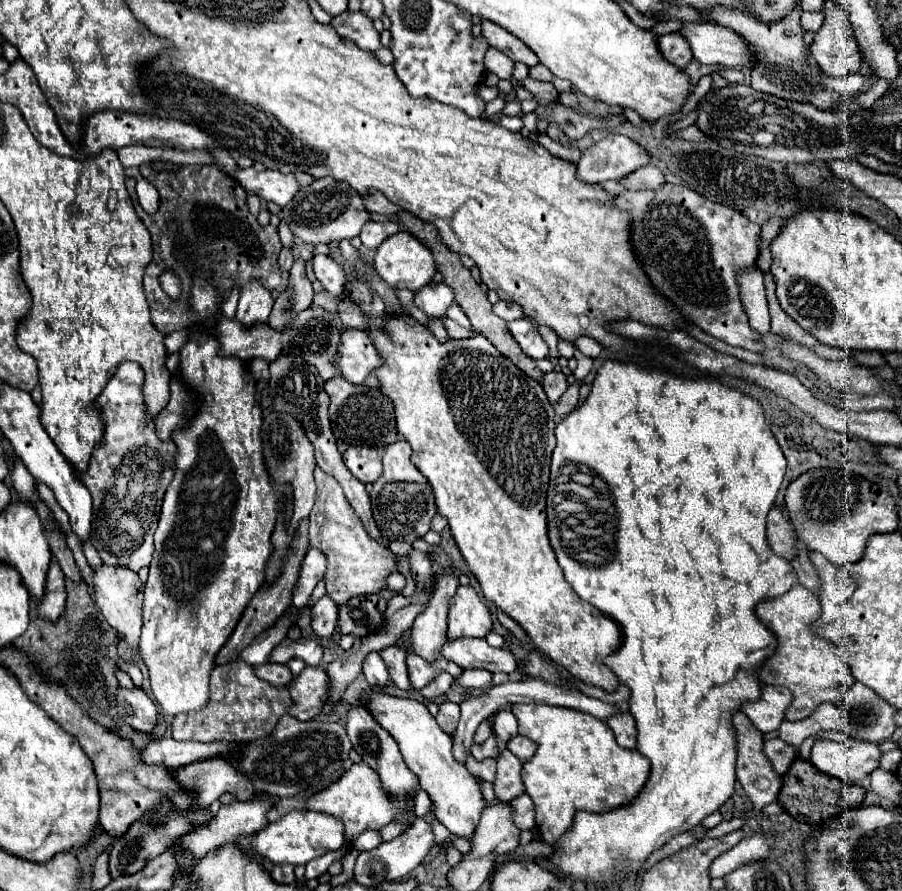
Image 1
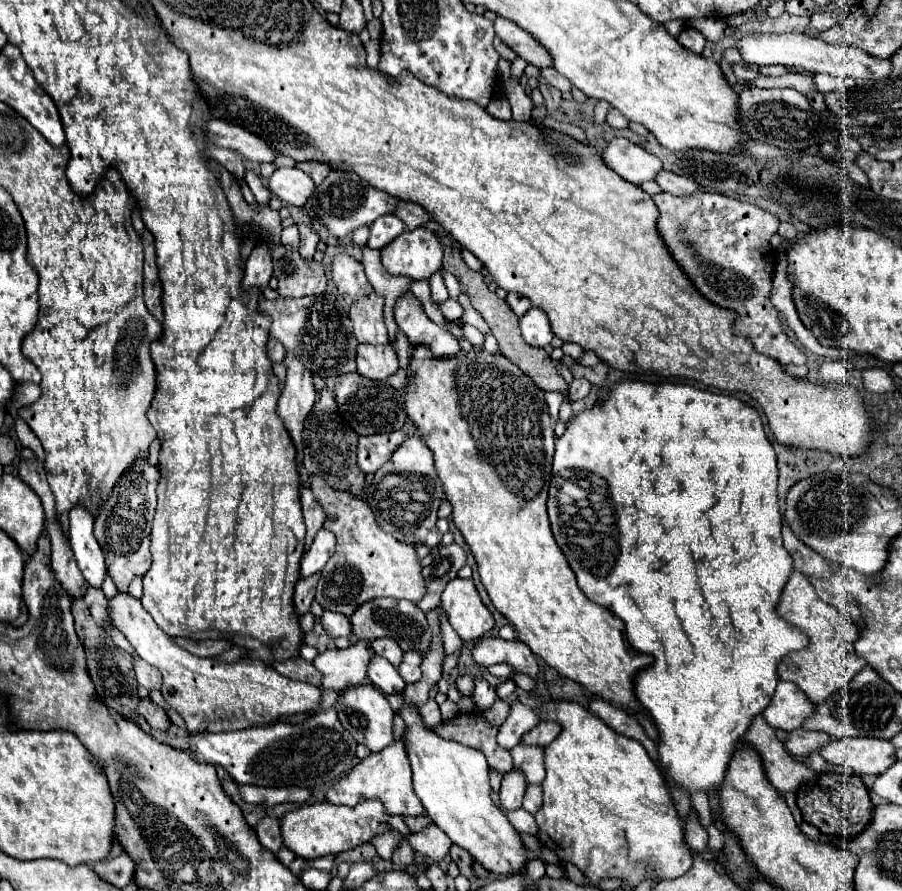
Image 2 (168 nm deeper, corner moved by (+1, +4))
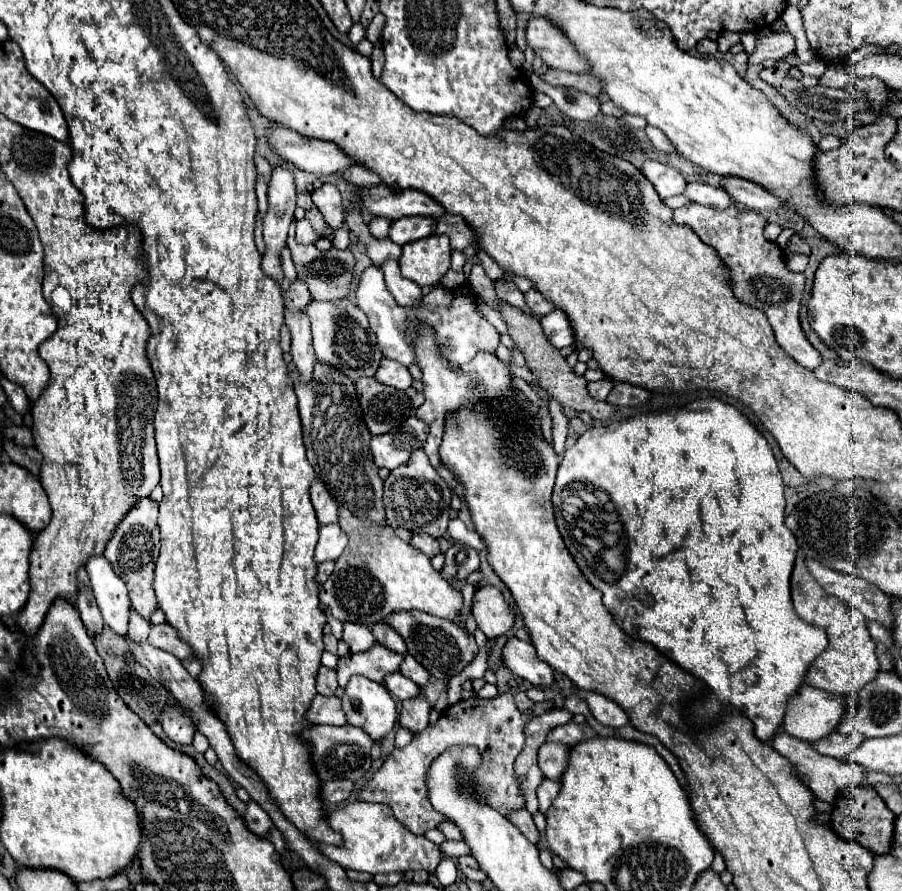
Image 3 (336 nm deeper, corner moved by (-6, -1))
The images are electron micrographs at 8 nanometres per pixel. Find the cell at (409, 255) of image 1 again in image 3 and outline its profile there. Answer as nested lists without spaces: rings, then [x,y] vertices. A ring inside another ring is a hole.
[[[429,235],[419,241],[403,245],[399,257],[401,275],[421,287],[433,287],[451,267],[451,247],[447,237]]]

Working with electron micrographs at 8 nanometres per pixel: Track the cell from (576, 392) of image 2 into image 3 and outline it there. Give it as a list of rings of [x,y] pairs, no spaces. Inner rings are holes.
[[[605,377],[605,379],[601,379],[601,381],[589,383],[589,393],[591,393],[595,399],[599,399],[599,401],[605,401],[605,399],[607,399],[607,395],[611,393],[613,385],[615,385],[615,383],[613,383],[613,379]]]

